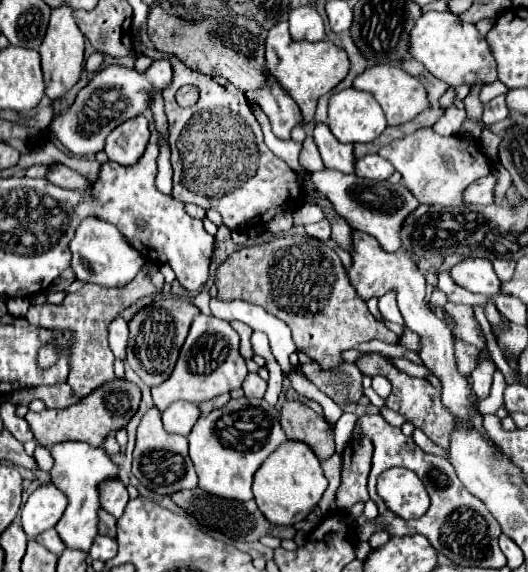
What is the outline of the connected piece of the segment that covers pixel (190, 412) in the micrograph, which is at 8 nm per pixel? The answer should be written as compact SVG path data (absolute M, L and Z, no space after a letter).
M173 402L165 412L163 412L163 426L167 432L187 436L193 428L193 424L199 418L199 408L197 404L191 402Z

